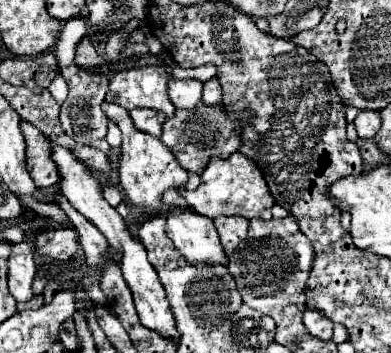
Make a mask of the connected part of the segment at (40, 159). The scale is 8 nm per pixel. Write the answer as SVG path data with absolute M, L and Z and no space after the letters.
M21 121L21 133L27 143L27 151L25 151L27 171L35 183L35 187L49 189L49 187L57 185L59 173L51 159L49 139L45 135L41 135L41 131L37 131L37 127L33 127L31 123L25 123L25 121Z

